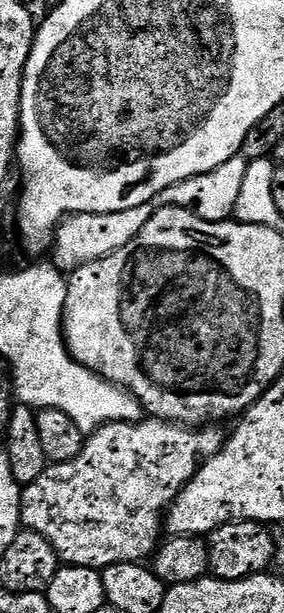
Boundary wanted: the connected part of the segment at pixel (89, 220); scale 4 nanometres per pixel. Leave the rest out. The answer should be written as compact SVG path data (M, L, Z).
M242 154L234 155L225 165L213 169L204 175L198 175L192 179L181 181L169 189L165 189L157 197L153 197L145 205L136 205L133 209L125 209L117 213L81 213L80 215L68 215L59 224L53 240L53 262L58 271L70 273L79 267L85 266L98 259L104 259L109 253L129 245L141 229L153 217L155 211L162 207L185 207L195 212L197 217L205 221L222 223L230 220L235 213L237 197L241 193L241 184L245 181L245 169L248 160Z

